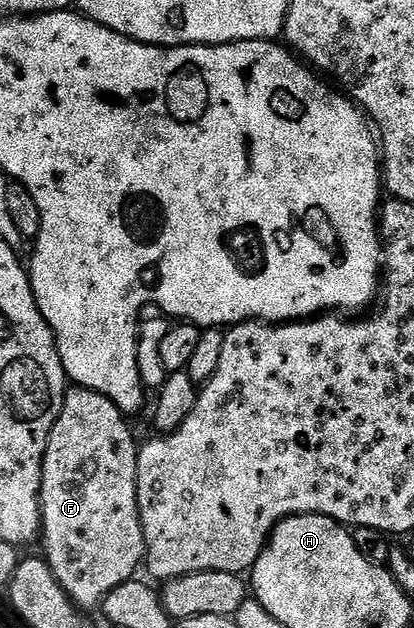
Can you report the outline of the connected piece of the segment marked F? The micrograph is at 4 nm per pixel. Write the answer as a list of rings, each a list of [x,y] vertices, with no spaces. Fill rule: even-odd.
[[[72,388],[65,393],[64,407],[48,437],[48,447],[44,453],[44,467],[42,468],[42,484],[40,485],[40,524],[42,527],[42,543],[44,542],[42,554],[48,563],[48,567],[54,572],[60,587],[81,608],[99,607],[108,593],[114,588],[118,588],[118,584],[133,581],[137,577],[136,569],[139,566],[141,569],[144,562],[144,533],[138,512],[138,488],[136,487],[138,480],[138,464],[136,463],[138,441],[136,442],[135,436],[132,435],[128,422],[129,419],[126,415],[106,396],[102,396],[93,390]]]

